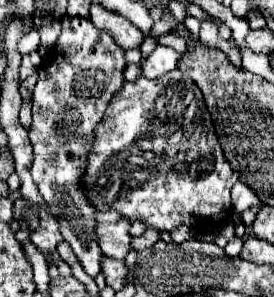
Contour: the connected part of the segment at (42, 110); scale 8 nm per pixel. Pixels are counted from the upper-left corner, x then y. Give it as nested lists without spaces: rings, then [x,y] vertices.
[[[63,16],[59,40],[47,54],[33,90],[33,120],[29,128],[33,144],[31,176],[57,220],[63,238],[71,244],[83,270],[91,278],[101,272],[101,248],[95,232],[97,210],[87,198],[83,176],[87,156],[93,150],[95,128],[101,122],[111,98],[125,82],[125,66],[125,50],[117,46],[109,34],[95,28],[89,18]]]

